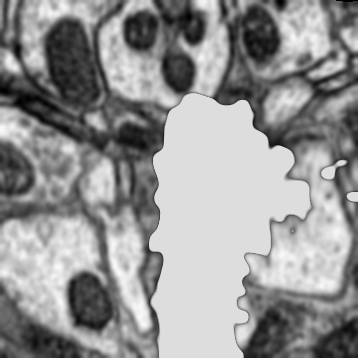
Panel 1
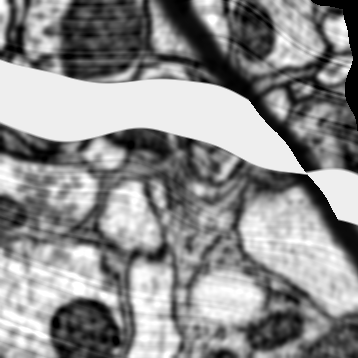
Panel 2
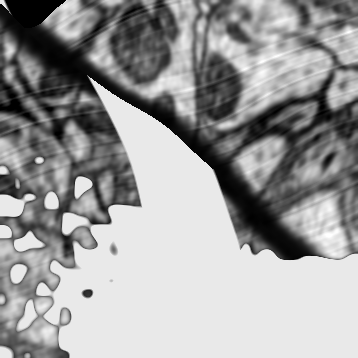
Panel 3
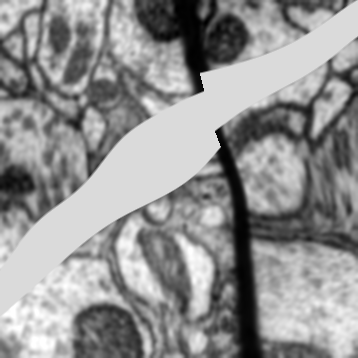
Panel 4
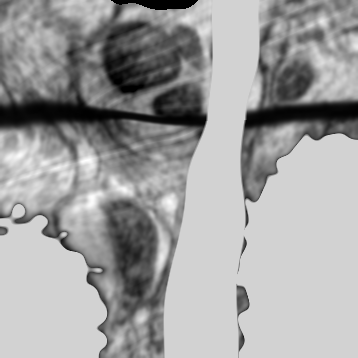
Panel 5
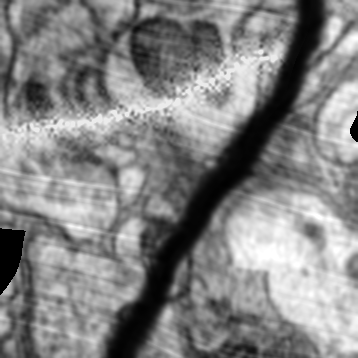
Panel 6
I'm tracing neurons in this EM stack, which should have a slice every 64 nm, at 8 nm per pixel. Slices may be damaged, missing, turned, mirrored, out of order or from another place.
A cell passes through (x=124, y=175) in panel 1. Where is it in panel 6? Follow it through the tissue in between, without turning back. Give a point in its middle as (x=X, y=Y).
(x=159, y=209)

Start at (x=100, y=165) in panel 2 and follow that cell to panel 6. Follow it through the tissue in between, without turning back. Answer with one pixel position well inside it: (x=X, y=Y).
(x=131, y=179)

